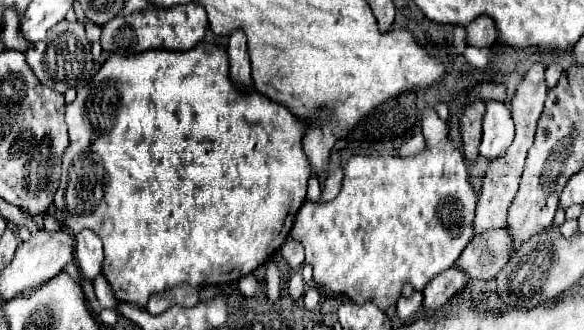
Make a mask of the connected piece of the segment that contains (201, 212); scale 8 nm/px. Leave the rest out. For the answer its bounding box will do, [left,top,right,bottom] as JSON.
[53,42,311,308]

